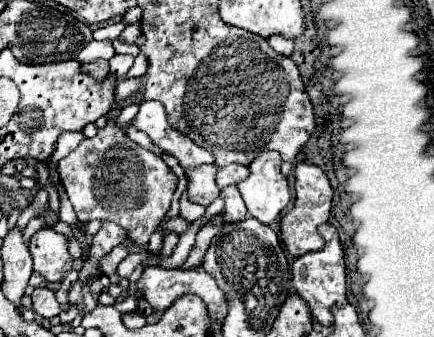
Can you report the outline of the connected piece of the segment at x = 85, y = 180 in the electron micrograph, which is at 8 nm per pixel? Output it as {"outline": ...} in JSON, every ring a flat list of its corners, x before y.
{"outline":[[135,92,127,101,114,104,108,122,94,138,84,138,80,146,58,162,60,180,74,204,80,222,110,220,122,226,134,244,148,244,150,234,170,210,172,194,178,186,178,176,166,166,160,154,154,154,136,142,118,126,116,118,126,104,141,101,142,93]]}

